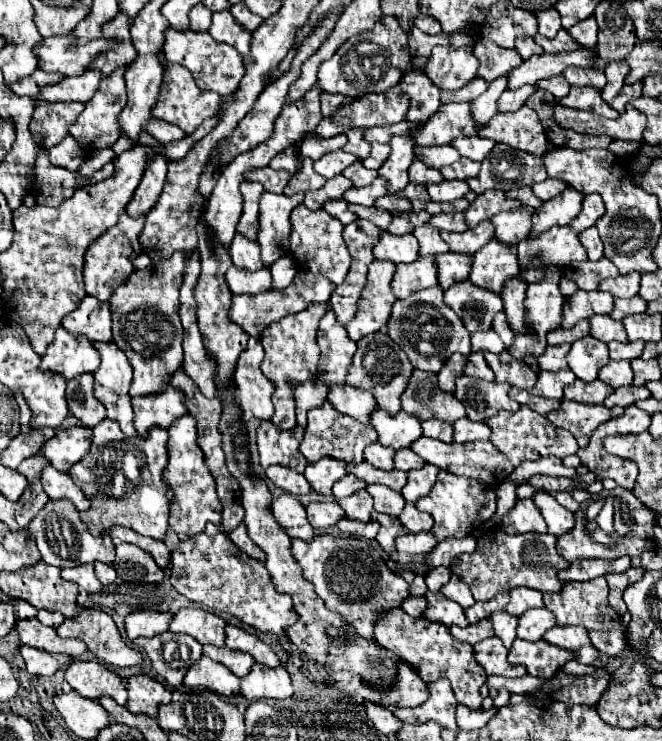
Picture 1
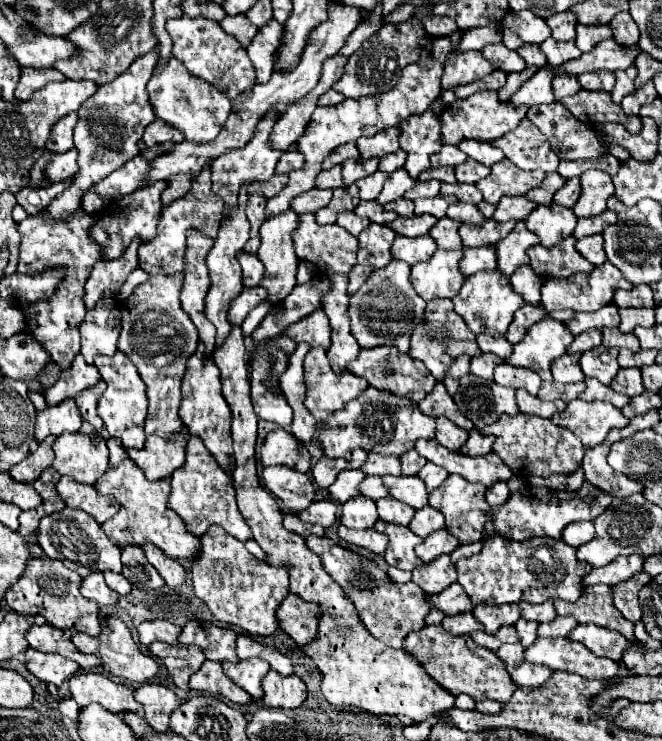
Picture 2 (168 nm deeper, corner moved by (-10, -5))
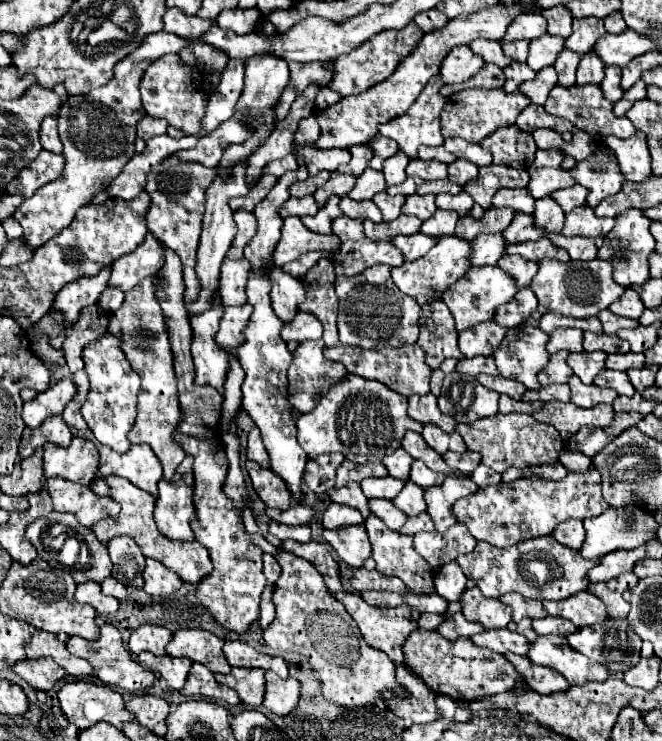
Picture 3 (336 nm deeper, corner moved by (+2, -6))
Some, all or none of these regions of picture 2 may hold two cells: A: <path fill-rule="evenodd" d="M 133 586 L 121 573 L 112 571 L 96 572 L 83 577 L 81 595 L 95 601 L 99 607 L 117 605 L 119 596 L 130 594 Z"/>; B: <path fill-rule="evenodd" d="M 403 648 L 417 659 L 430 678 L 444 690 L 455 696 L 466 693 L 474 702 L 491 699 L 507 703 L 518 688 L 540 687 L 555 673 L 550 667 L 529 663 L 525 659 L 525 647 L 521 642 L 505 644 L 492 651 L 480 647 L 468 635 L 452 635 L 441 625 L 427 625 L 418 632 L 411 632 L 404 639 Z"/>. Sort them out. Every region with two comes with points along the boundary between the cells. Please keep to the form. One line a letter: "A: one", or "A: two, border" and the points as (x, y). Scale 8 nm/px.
A: two, border (103, 572), (104, 581), (119, 595)
B: two, border (495, 651), (495, 654), (506, 667), (512, 681), (519, 687)

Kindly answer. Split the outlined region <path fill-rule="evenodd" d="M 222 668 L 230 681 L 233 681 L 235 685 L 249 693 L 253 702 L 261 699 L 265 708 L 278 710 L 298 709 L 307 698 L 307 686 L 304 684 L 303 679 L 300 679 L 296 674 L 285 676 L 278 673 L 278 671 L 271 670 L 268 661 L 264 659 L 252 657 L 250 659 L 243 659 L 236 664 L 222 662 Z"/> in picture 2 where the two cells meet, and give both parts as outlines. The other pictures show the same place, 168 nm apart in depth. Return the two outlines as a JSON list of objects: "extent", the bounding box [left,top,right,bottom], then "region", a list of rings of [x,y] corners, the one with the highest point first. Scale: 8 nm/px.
[{"extent":[222,657,271,702],"region":[[[252,657],[243,659],[236,664],[222,662],[222,668],[230,681],[249,693],[253,702],[263,698],[262,681],[265,675],[271,671],[268,661]]]},{"extent":[262,670,307,709],"region":[[[271,670],[262,681],[263,704],[265,708],[298,709],[307,698],[307,686],[298,675],[281,675]]]}]

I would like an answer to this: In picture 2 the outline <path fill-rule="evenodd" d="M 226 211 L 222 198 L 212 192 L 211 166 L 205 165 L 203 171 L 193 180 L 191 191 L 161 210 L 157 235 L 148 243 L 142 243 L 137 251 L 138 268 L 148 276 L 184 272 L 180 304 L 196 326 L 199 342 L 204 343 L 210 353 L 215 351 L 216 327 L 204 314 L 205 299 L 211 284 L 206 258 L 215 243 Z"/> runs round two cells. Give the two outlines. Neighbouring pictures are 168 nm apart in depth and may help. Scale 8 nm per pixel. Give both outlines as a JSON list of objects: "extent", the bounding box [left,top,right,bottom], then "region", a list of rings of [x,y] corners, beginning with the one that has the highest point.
[{"extent":[137,165,226,276],"region":[[[205,165],[203,171],[193,180],[191,191],[182,199],[173,201],[169,204],[169,207],[161,210],[157,235],[148,243],[142,243],[137,251],[138,268],[145,271],[148,276],[175,275],[183,272],[183,260],[189,229],[200,230],[212,240],[216,240],[221,220],[226,211],[222,198],[212,192],[211,166]]]},{"extent":[179,229,216,353],"region":[[[189,229],[187,232],[187,245],[183,260],[184,282],[179,298],[183,311],[190,316],[190,320],[196,326],[199,342],[204,343],[210,353],[215,351],[216,327],[204,314],[204,308],[205,299],[211,284],[206,258],[210,249],[212,249],[213,243],[215,243],[215,240],[212,240],[200,230]]]}]

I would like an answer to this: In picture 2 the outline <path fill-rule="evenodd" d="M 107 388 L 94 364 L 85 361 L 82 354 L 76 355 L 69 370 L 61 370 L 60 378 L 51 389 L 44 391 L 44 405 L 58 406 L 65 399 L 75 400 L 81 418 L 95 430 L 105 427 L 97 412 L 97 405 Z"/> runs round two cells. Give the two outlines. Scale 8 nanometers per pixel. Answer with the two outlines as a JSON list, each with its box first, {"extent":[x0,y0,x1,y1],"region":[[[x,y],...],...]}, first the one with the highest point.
[{"extent":[44,354,101,406],"region":[[[82,354],[76,355],[69,370],[61,370],[60,378],[51,389],[44,391],[44,405],[58,406],[65,399],[75,400],[76,396],[101,381],[100,372],[94,364],[85,361]]]},{"extent":[75,380,106,430],"region":[[[101,380],[94,387],[89,387],[79,393],[75,398],[75,403],[80,411],[81,418],[88,421],[95,430],[100,430],[102,427],[105,427],[102,418],[98,415],[97,405],[100,396],[102,396],[106,388],[106,383]]]}]

